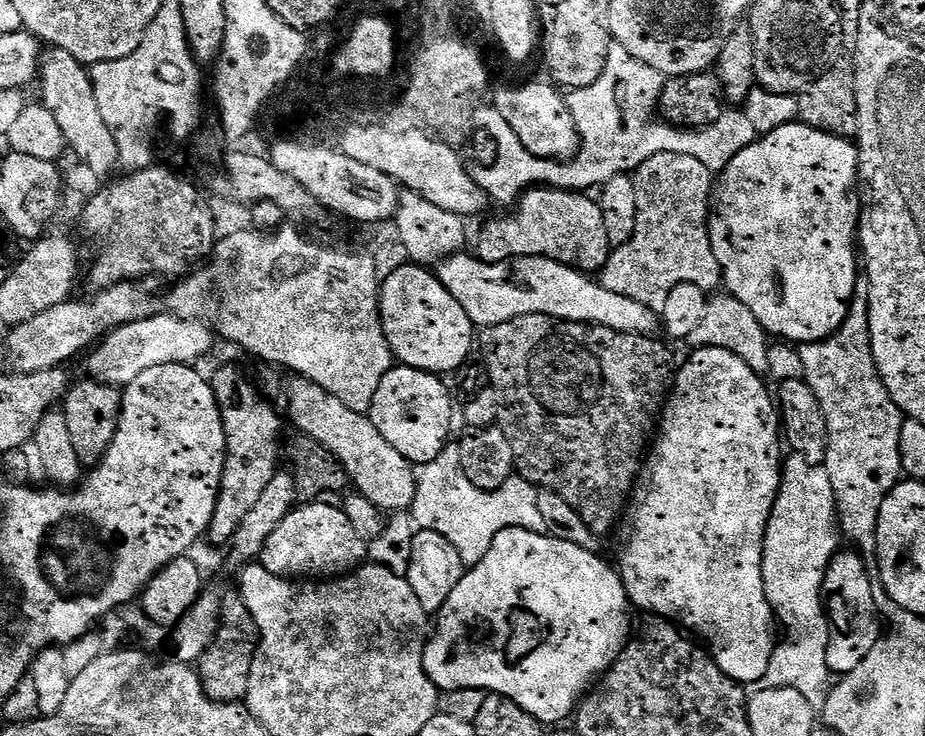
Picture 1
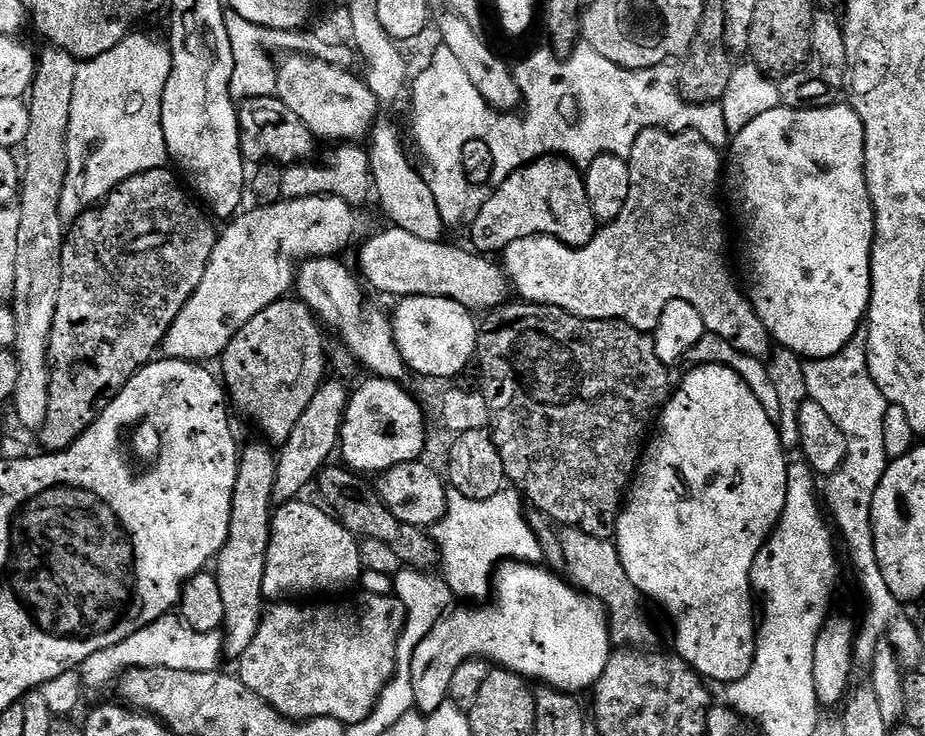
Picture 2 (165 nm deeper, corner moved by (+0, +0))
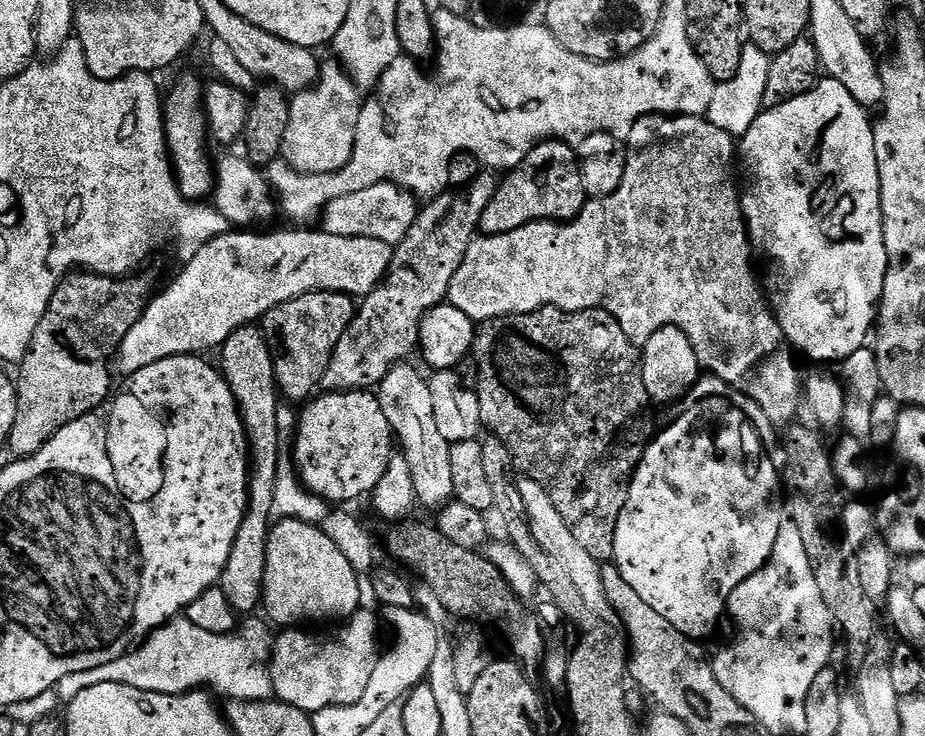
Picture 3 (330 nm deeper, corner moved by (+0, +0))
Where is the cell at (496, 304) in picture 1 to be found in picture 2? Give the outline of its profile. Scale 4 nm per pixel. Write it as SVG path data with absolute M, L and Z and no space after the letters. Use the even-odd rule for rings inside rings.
M388 226L385 232L372 236L364 244L360 252L360 268L368 279L372 288L385 292L388 296L403 298L407 296L437 296L438 298L452 299L462 306L477 310L495 310L505 303L510 296L510 285L499 263L491 264L489 257L477 254L467 247L455 248L452 244L444 244L440 240L414 238L414 234L406 234L406 230L395 226Z

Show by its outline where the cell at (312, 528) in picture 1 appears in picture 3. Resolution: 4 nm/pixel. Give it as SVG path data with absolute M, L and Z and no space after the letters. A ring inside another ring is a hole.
M277 520L268 530L263 611L268 611L267 619L273 625L284 624L280 626L300 626L305 623L303 620L343 622L361 611L359 576L320 526L298 520Z

